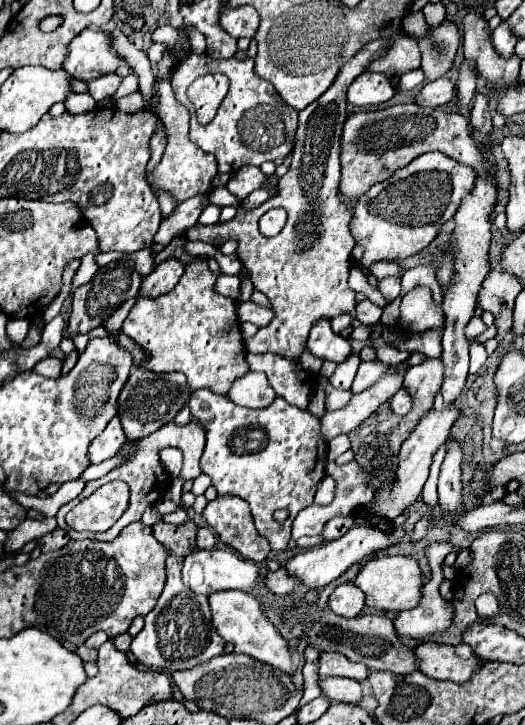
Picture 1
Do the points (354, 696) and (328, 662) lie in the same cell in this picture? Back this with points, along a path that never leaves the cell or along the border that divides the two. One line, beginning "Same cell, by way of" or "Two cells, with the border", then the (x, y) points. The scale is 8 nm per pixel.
Two cells, with the border (320, 676), (322, 678), (327, 678), (330, 676), (344, 677), (354, 679), (356, 682), (359, 683), (365, 683)

